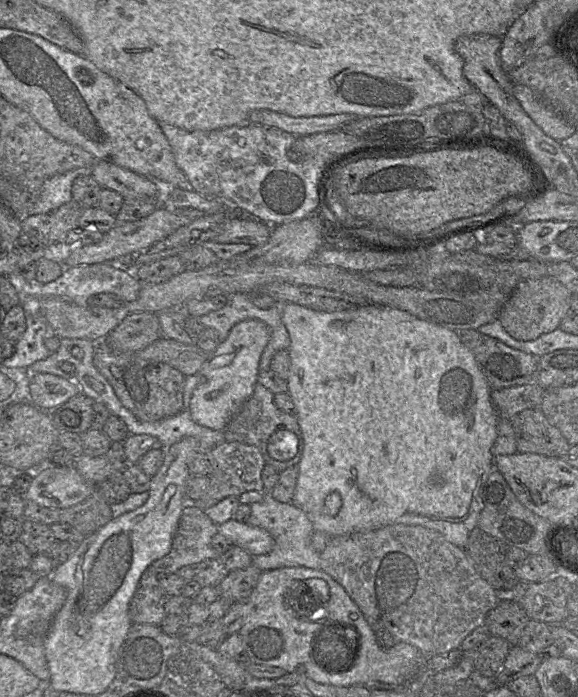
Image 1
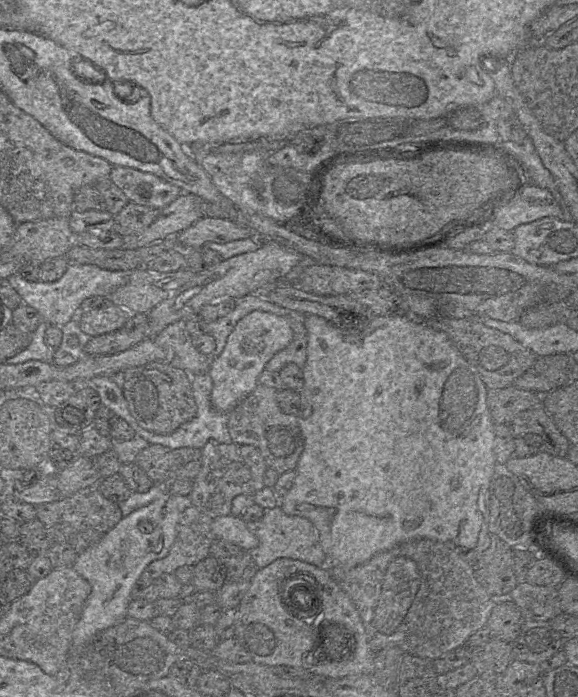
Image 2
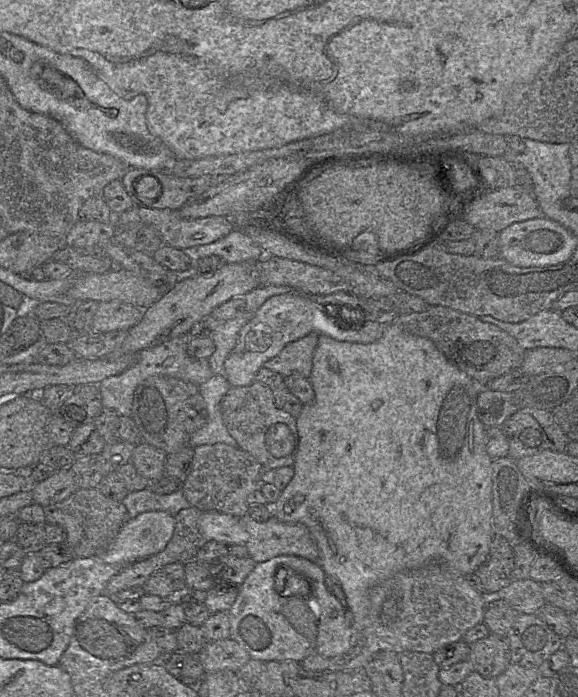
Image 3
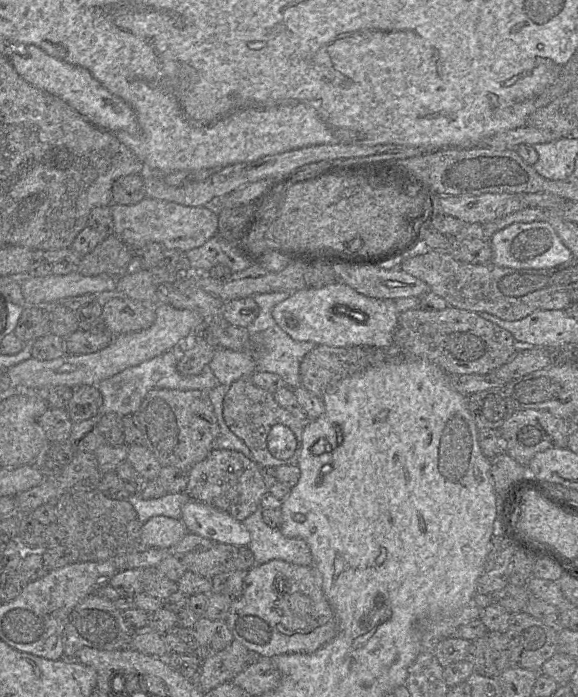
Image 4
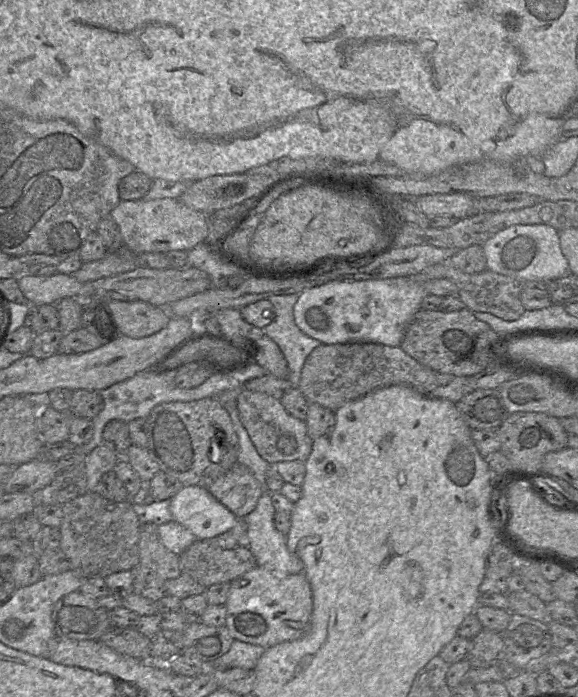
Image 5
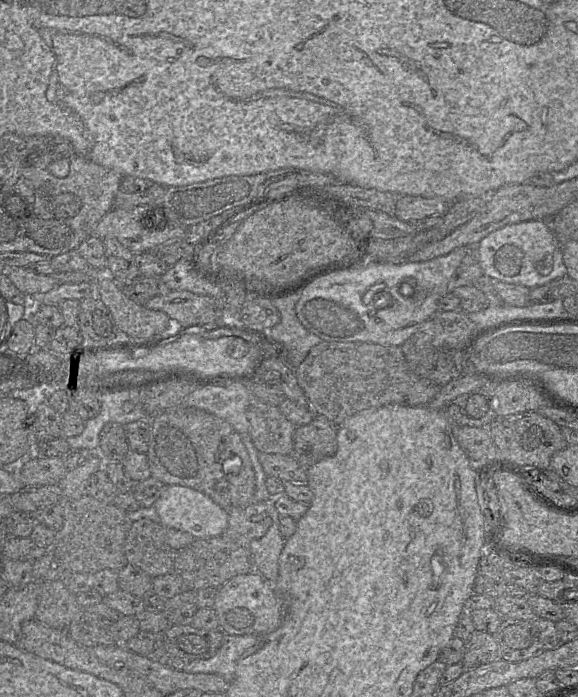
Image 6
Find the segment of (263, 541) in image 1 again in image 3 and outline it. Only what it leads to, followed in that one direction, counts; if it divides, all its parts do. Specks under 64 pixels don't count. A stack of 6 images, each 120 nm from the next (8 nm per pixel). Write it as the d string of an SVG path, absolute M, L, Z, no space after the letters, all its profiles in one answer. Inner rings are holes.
M202 512L198 528L206 541L245 545L250 538L239 518L224 513Z

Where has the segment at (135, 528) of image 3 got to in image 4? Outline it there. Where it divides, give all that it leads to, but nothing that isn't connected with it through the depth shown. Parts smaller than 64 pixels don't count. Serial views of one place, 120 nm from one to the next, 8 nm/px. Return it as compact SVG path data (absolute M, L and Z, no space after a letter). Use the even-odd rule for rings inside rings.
M155 516L142 524L140 548L169 549L188 533L182 521L165 516Z

